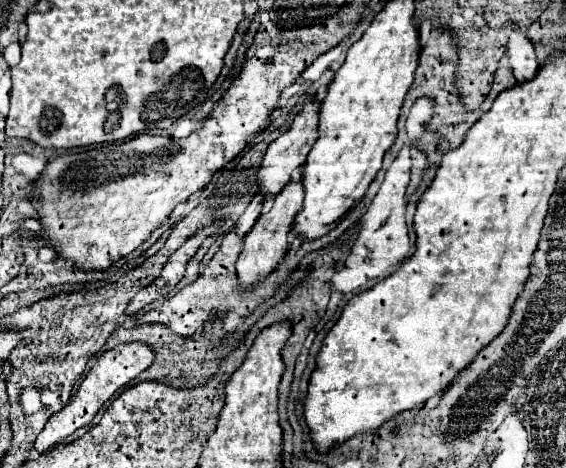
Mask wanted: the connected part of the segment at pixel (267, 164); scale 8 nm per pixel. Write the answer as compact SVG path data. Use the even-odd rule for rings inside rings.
M308 97L304 103L304 109L296 115L292 127L268 145L266 155L262 159L262 165L258 169L258 193L262 193L264 197L278 195L290 183L292 173L300 165L306 163L306 155L308 155L308 151L314 145L316 135L318 135L318 111L320 111L320 103L314 101L312 97Z

